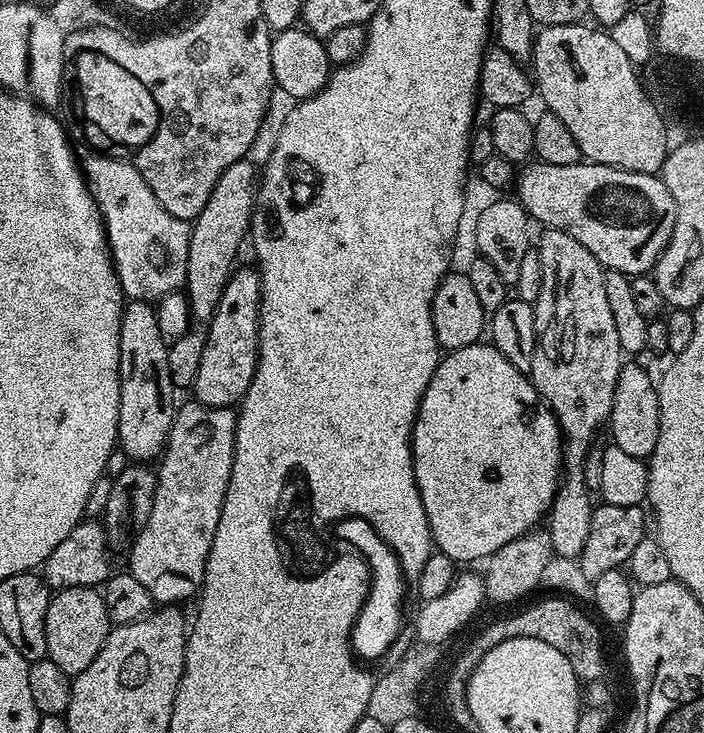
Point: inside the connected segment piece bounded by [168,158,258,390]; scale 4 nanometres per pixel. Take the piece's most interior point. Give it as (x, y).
(226, 220)

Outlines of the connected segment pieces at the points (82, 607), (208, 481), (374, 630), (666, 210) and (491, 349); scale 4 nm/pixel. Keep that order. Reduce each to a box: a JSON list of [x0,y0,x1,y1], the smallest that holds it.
[[46,587,110,678],[127,398,236,606],[346,519,407,660],[518,162,676,276],[412,342,562,562]]

